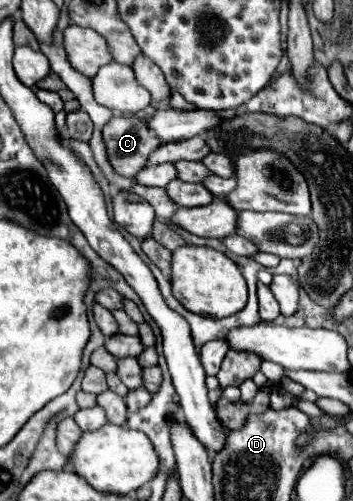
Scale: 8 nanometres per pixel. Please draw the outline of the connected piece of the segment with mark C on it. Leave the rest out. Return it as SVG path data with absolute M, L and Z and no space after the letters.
M133 115L113 117L103 127L103 141L111 167L123 177L135 177L145 167L151 151L161 145L159 139L149 133L145 119Z

